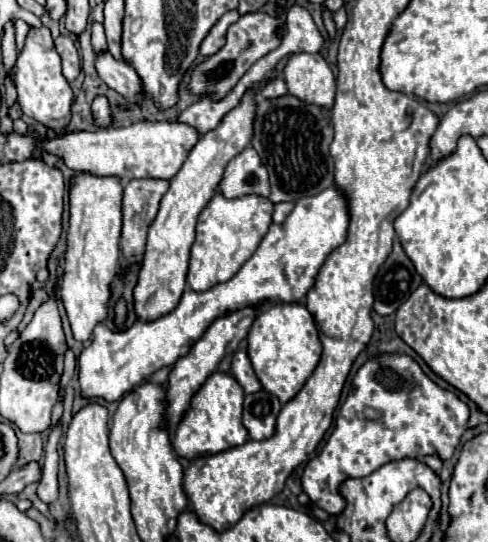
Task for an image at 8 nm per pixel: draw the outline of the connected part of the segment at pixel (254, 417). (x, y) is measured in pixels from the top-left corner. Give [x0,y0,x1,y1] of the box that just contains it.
[243,391,281,441]

